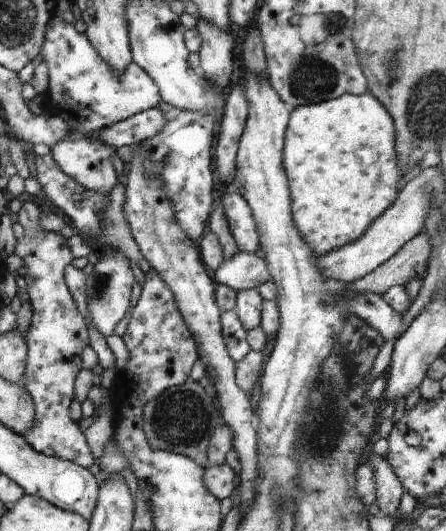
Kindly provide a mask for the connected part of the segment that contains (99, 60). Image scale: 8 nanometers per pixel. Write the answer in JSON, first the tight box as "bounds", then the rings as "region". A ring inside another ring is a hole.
{"bounds":[41,17,162,196],"region":[[[59,17],[54,19],[49,26],[42,51],[42,60],[48,67],[47,95],[50,97],[50,103],[45,98],[41,104],[42,114],[63,118],[71,135],[52,145],[53,159],[56,160],[56,164],[65,172],[65,175],[76,180],[85,188],[107,196],[119,183],[120,171],[117,165],[113,163],[113,157],[117,153],[111,144],[102,142],[96,134],[100,130],[140,114],[142,111],[155,108],[162,101],[159,87],[153,81],[152,76],[140,64],[133,61],[124,69],[122,74],[116,72],[101,55],[95,53],[95,48],[87,35],[78,32],[73,24],[61,22]]]}

